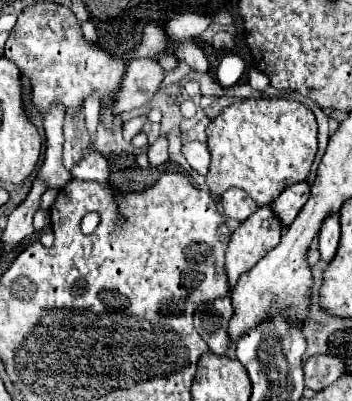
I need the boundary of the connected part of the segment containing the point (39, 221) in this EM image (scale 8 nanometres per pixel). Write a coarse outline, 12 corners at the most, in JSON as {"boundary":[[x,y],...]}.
{"boundary":[[38,210],[33,218],[36,232],[50,226],[49,210]]}

